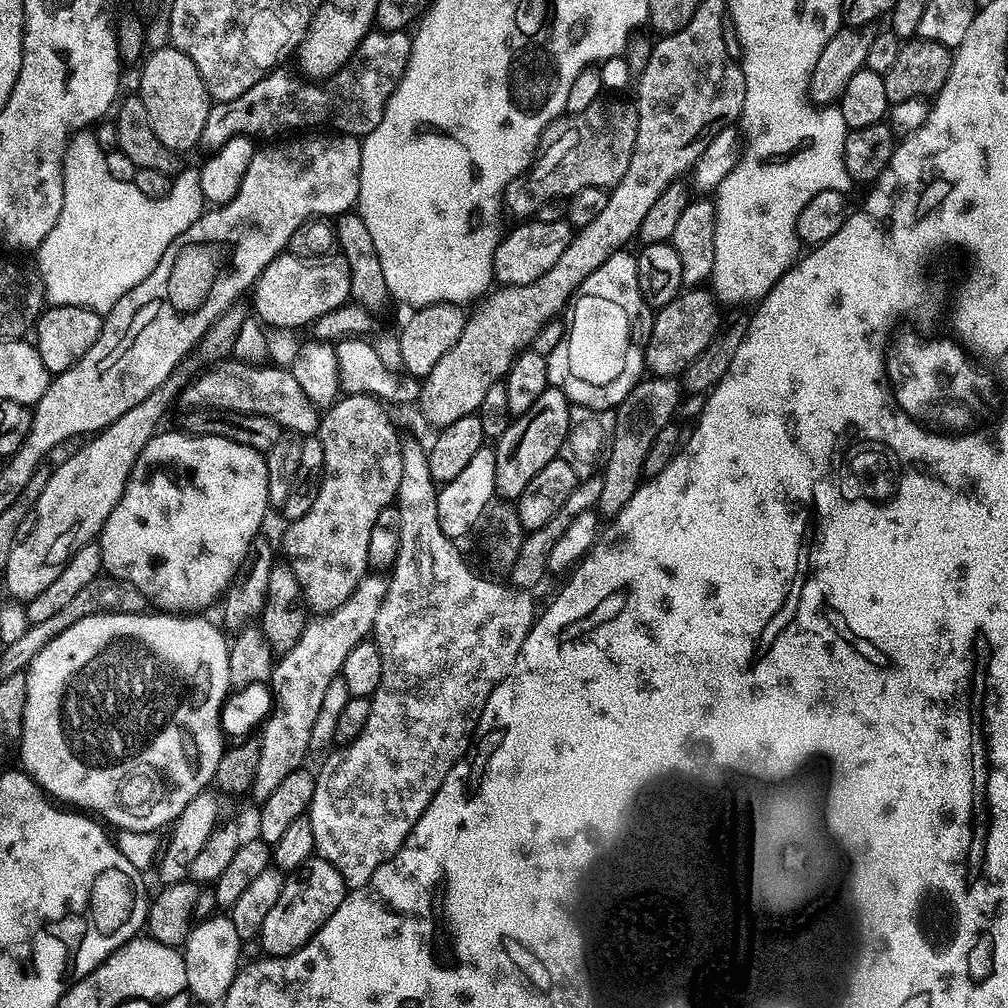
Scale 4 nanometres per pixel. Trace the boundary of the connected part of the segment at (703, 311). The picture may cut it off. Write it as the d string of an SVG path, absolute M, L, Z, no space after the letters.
M700 286L689 287L655 313L652 329L648 331L648 343L644 346L644 366L652 376L679 377L716 337L722 324L722 312L720 316L715 295L704 290Z

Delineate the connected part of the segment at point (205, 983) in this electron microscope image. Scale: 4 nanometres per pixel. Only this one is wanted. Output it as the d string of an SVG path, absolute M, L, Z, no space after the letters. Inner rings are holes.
M214 914L197 921L187 936L187 942L182 946L189 995L212 1006L222 1001L239 972L240 947L240 935L229 915Z

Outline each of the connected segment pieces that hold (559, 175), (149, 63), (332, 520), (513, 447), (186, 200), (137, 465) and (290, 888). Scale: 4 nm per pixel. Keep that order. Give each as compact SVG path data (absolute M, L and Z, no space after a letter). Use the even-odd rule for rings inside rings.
M605 95L590 102L586 110L557 116L540 137L540 149L531 169L506 186L503 207L505 204L514 215L520 216L516 218L532 218L548 201L571 198L578 190L586 190L586 186L615 188L622 174L626 174L626 166L630 166L638 130L635 103L616 96L619 95Z
M171 46L151 49L140 66L138 95L142 106L146 106L148 124L158 142L170 146L170 150L178 154L185 154L192 147L195 149L202 138L202 126L206 126L210 107L210 97L202 82L202 74L198 74L198 66L194 66L182 50Z
M341 395L331 408L327 409L320 417L320 426L318 435L322 442L322 450L324 451L324 479L320 482L318 490L318 498L314 498L314 506L310 506L310 510L306 510L306 514L302 514L302 518L291 521L287 525L288 529L284 532L284 556L289 568L292 569L294 578L298 578L298 586L304 595L305 605L313 613L323 614L338 610L338 606L342 606L342 602L346 602L346 598L350 598L350 594L354 594L354 590L364 580L368 567L368 547L370 546L370 530L374 526L374 522L378 519L378 514L382 514L382 510L393 507L396 491L402 482L402 436L396 433L396 428L392 425L392 420L388 417L388 412L383 403L375 396L350 396Z
M548 387L542 394L538 394L538 402L530 406L530 410L515 417L506 431L495 441L496 449L496 496L505 496L508 502L514 502L530 486L530 478L546 466L546 462L557 459L564 439L568 433L568 424L564 420L564 411L570 407L568 395L561 388Z
M80 130L69 139L64 150L64 193L62 194L62 214L54 222L54 230L46 234L35 253L36 264L40 267L39 283L49 305L65 304L82 306L101 314L107 314L112 307L138 282L142 282L158 266L166 246L174 242L206 211L206 201L202 194L202 182L195 167L181 167L175 173L170 194L164 200L151 200L138 190L134 182L122 182L106 170L106 151L96 140L95 131Z
M160 430L146 442L134 462L118 506L106 518L98 543L103 571L133 583L149 605L165 614L200 614L227 592L252 539L261 535L264 515L270 512L267 462L256 449L237 440L179 431Z
M316 854L312 859L301 864L299 868L291 869L287 873L282 894L278 894L278 902L266 914L266 922L262 922L262 930L258 937L258 944L265 948L269 957L289 956L294 954L321 928L338 910L338 906L344 901L346 885L342 874L329 860Z

